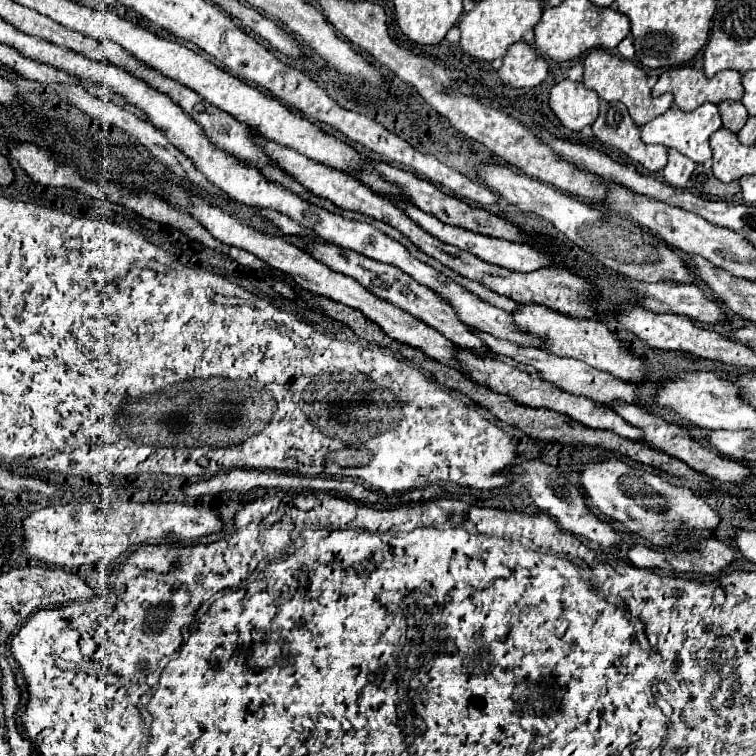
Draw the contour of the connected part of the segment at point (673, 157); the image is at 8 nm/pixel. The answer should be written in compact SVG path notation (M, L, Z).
M670 148L668 150L668 164L664 168L664 180L674 188L682 188L688 182L694 168L696 168L696 164L690 158L686 158L678 150Z

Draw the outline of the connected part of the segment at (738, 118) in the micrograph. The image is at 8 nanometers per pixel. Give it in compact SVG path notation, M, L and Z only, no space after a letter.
M730 100L720 104L720 114L722 114L722 126L732 132L740 132L740 128L750 118L748 110L742 106L742 102L730 102Z

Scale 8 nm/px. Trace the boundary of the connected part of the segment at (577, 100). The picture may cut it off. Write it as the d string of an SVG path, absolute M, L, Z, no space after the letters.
M564 78L550 92L550 108L566 128L578 132L586 124L596 122L600 98L582 82Z

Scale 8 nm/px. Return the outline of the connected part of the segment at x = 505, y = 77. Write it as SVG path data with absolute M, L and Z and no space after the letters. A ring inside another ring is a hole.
M516 42L508 48L498 76L512 88L534 88L548 76L546 60L526 42Z

